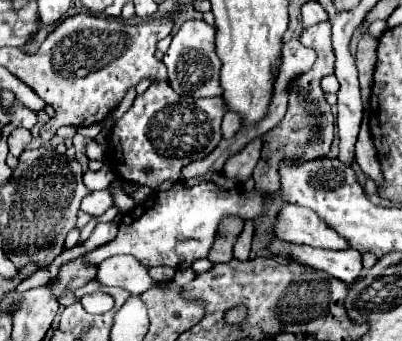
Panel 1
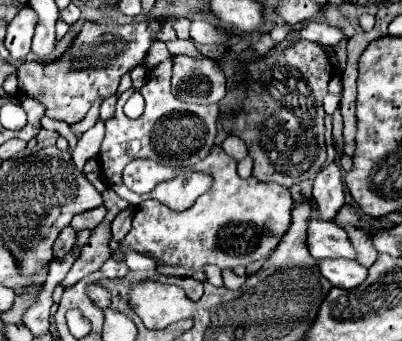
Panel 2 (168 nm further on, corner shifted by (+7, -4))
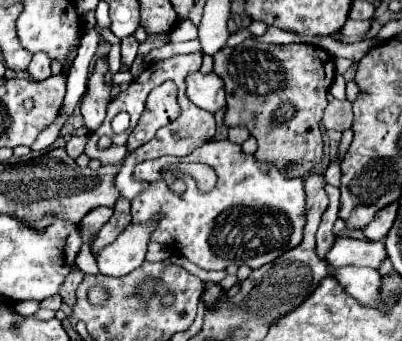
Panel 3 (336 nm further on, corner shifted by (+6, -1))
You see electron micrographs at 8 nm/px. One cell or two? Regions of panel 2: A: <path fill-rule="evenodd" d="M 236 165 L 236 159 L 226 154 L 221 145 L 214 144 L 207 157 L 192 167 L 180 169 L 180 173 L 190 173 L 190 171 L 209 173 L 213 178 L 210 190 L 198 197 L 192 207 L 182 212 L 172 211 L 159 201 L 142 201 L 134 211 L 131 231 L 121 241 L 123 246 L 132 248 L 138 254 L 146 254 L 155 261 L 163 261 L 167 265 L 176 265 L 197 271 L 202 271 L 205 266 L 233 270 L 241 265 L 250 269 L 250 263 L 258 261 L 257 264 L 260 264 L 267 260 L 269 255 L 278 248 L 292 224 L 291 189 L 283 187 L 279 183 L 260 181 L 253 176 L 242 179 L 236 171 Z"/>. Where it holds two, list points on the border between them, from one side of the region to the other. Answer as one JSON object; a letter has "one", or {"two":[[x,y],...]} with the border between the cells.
{"A":"one"}

